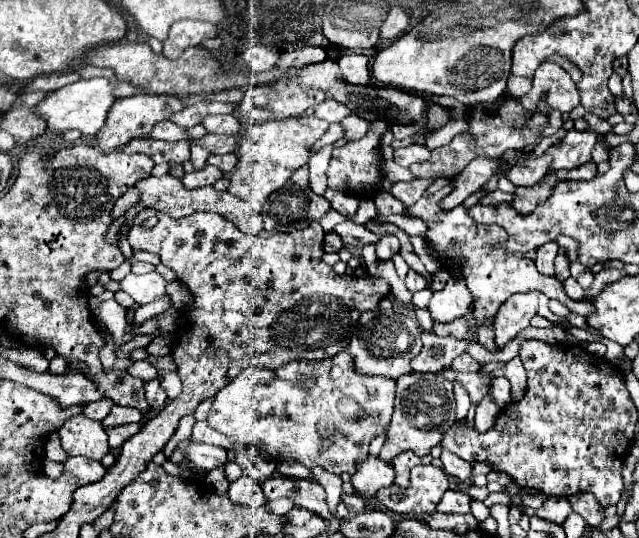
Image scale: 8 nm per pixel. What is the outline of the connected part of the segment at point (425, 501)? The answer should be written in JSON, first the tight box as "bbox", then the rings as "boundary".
{"bbox":[375,465,449,519],"boundary":[[[419,465],[411,471],[409,487],[401,489],[397,485],[389,485],[377,493],[375,501],[393,513],[415,515],[421,519],[425,513],[435,513],[435,505],[447,489],[449,477],[441,469],[435,469],[433,465]]]}

